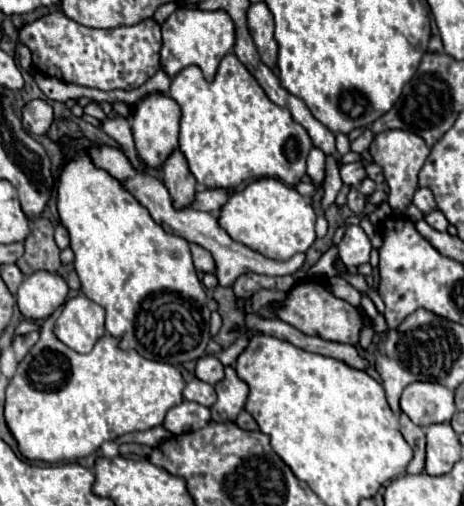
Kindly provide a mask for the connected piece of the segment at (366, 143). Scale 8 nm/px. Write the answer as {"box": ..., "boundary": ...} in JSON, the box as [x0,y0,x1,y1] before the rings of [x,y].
{"box":[351,129,374,154],"boundary":[[[366,129],[360,137],[351,143],[351,150],[361,154],[369,148],[374,136],[370,129]]]}

